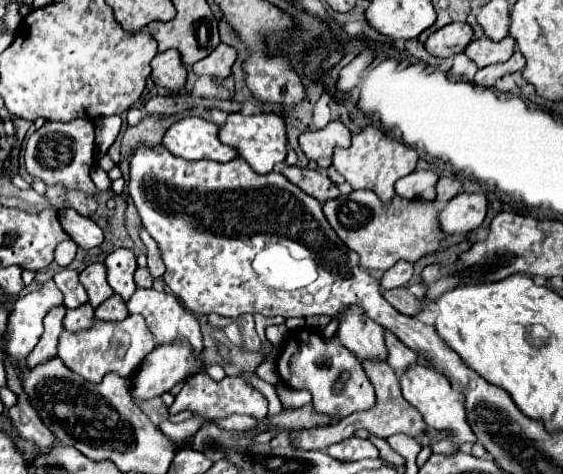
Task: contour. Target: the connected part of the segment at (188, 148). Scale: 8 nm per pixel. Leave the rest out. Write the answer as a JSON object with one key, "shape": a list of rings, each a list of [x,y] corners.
{"shape":[[[187,116],[175,122],[163,136],[161,144],[175,156],[185,160],[217,160],[229,162],[237,156],[235,148],[217,138],[219,126],[199,116]]]}

